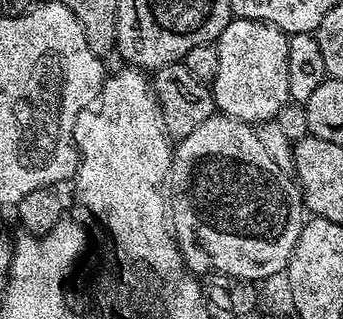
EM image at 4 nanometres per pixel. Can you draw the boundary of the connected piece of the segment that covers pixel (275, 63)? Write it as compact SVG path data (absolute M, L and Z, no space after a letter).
M233 16L232 21L222 31L220 40L215 42L218 51L218 79L210 86L215 108L225 117L244 121L247 125L259 127L265 121L274 121L284 106L289 104L286 83L286 51L289 34L265 21L255 21Z

